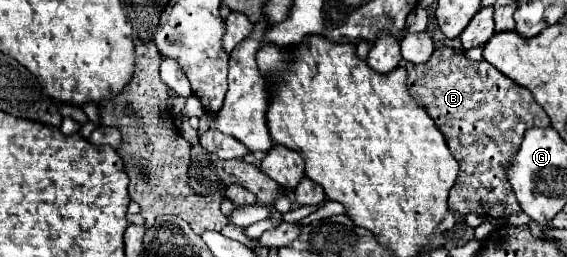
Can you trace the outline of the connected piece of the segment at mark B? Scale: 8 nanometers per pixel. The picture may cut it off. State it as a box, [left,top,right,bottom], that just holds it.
[406,48,550,218]

